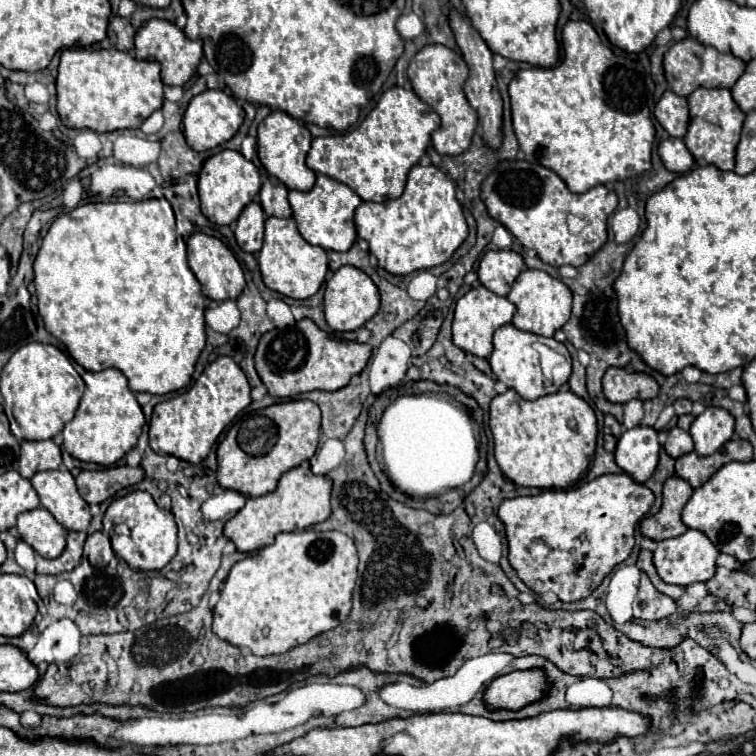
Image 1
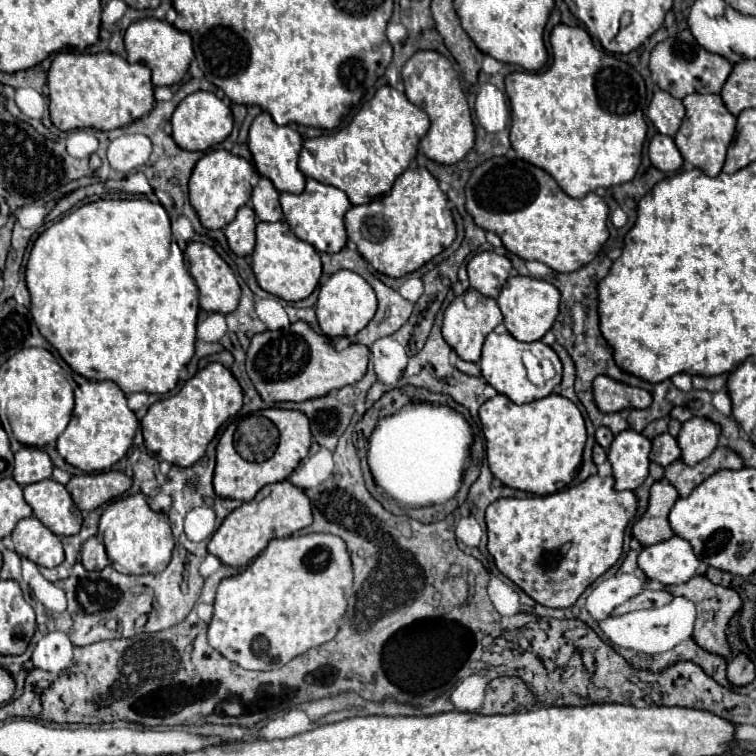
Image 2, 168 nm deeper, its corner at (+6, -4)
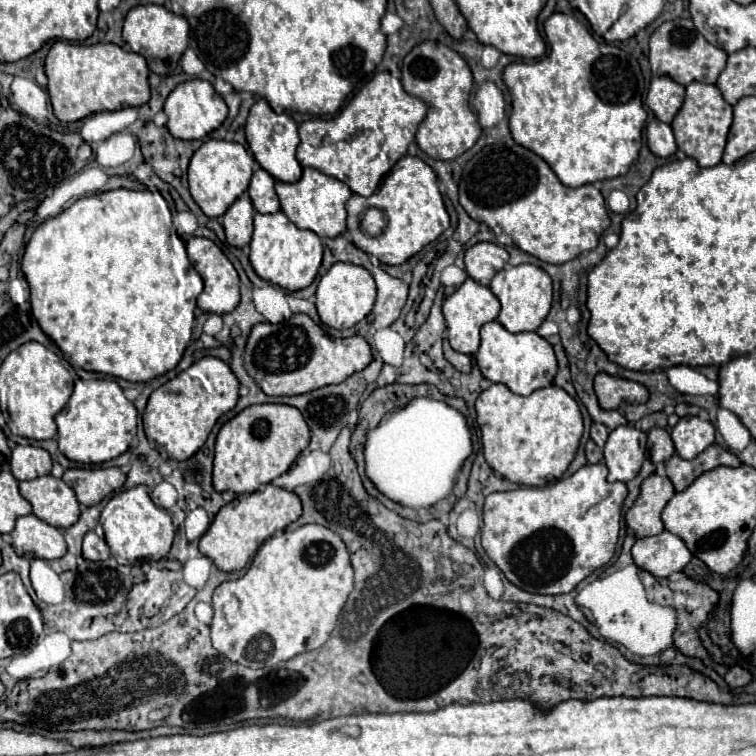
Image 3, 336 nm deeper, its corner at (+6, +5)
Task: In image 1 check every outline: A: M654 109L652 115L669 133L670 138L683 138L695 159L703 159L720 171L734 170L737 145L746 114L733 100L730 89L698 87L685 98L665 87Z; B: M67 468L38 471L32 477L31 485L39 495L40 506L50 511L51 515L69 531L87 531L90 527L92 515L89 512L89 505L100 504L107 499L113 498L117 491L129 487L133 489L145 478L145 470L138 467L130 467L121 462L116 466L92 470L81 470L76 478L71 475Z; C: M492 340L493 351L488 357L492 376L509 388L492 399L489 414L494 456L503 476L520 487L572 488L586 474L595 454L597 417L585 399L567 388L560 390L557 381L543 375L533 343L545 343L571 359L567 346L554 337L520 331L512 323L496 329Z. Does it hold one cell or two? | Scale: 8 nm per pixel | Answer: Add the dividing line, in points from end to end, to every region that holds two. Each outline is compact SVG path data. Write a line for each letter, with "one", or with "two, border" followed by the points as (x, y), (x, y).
A: two, border (686, 98), (689, 122), (683, 138)
B: two, border (76, 478), (75, 484), (78, 493), (89, 504)
C: two, border (509, 389), (514, 388), (528, 400), (560, 390)

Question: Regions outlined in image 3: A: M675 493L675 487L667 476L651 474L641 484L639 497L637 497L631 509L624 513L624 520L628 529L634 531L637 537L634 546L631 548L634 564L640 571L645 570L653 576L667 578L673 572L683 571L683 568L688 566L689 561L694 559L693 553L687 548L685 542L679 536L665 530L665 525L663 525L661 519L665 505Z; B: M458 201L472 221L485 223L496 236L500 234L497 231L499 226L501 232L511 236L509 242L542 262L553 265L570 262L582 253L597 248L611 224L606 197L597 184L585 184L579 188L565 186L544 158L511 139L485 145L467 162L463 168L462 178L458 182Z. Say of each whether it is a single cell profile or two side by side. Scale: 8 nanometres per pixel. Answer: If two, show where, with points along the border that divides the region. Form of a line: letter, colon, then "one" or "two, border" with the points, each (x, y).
A: two, border (664, 530), (655, 535), (637, 538)
B: one

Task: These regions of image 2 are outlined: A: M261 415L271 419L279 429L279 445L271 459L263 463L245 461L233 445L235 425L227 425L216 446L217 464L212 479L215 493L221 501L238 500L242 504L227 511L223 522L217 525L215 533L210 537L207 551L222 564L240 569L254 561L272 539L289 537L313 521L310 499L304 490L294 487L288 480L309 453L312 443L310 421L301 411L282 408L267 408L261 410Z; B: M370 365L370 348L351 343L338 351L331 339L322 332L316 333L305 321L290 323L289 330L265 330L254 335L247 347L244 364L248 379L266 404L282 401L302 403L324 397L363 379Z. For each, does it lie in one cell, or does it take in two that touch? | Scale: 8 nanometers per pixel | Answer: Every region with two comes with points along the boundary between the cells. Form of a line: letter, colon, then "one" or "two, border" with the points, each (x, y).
A: two, border (287, 480), (267, 484), (251, 500), (242, 502)
B: one

